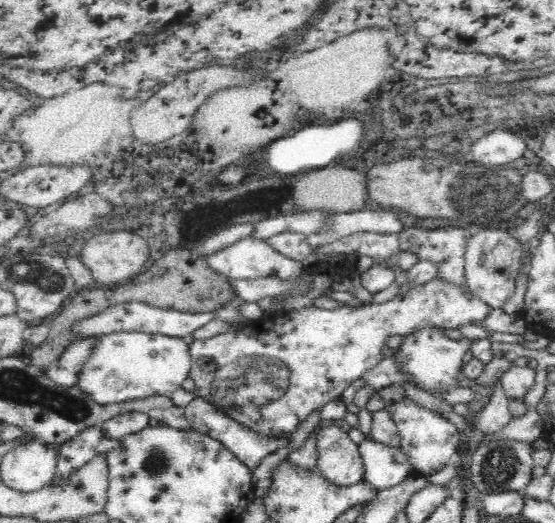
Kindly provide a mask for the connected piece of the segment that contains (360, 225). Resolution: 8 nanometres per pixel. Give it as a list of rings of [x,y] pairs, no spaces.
[[[354,211],[354,213],[334,214],[329,225],[318,234],[308,236],[312,248],[327,245],[357,232],[379,234],[399,234],[403,230],[402,221],[392,211]]]

